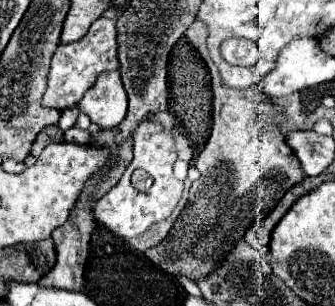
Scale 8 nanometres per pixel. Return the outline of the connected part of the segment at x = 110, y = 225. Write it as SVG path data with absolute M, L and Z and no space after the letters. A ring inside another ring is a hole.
M142 119L142 123L138 123L138 127L132 131L132 151L134 151L132 163L126 167L126 173L122 175L118 185L114 185L108 191L108 195L98 199L92 209L96 223L100 223L104 229L108 229L114 237L128 241L132 237L142 235L152 223L166 219L178 205L178 201L182 197L182 189L184 189L184 183L178 181L172 173L172 165L176 161L174 145L176 145L174 135L168 129L164 129L162 123L152 121L152 119ZM140 167L146 169L154 179L154 185L150 187L148 193L136 191L130 183L132 171L140 169Z

